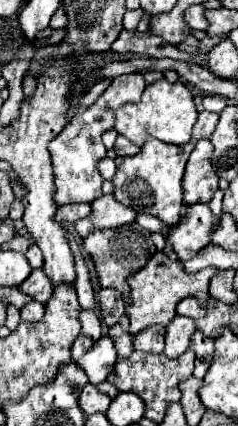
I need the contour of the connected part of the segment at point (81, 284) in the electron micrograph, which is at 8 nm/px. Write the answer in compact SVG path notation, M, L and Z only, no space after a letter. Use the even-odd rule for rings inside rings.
M66 233L66 235L68 235L68 241L70 241L70 247L72 247L74 259L76 259L76 273L78 273L76 293L78 293L80 307L82 307L82 309L88 309L88 311L94 311L94 307L96 307L96 297L94 297L92 283L90 283L90 275L88 275L88 267L86 267L86 257L82 255L78 241L76 241L70 233Z

